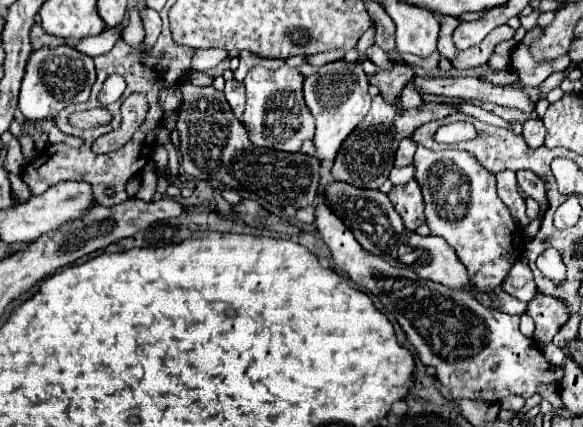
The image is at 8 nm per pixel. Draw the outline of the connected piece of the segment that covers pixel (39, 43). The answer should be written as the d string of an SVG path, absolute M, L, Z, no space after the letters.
M33 24L33 28L31 28L31 44L33 44L33 50L41 50L43 46L59 46L61 42L63 40L59 40L59 38L47 36L39 24Z

